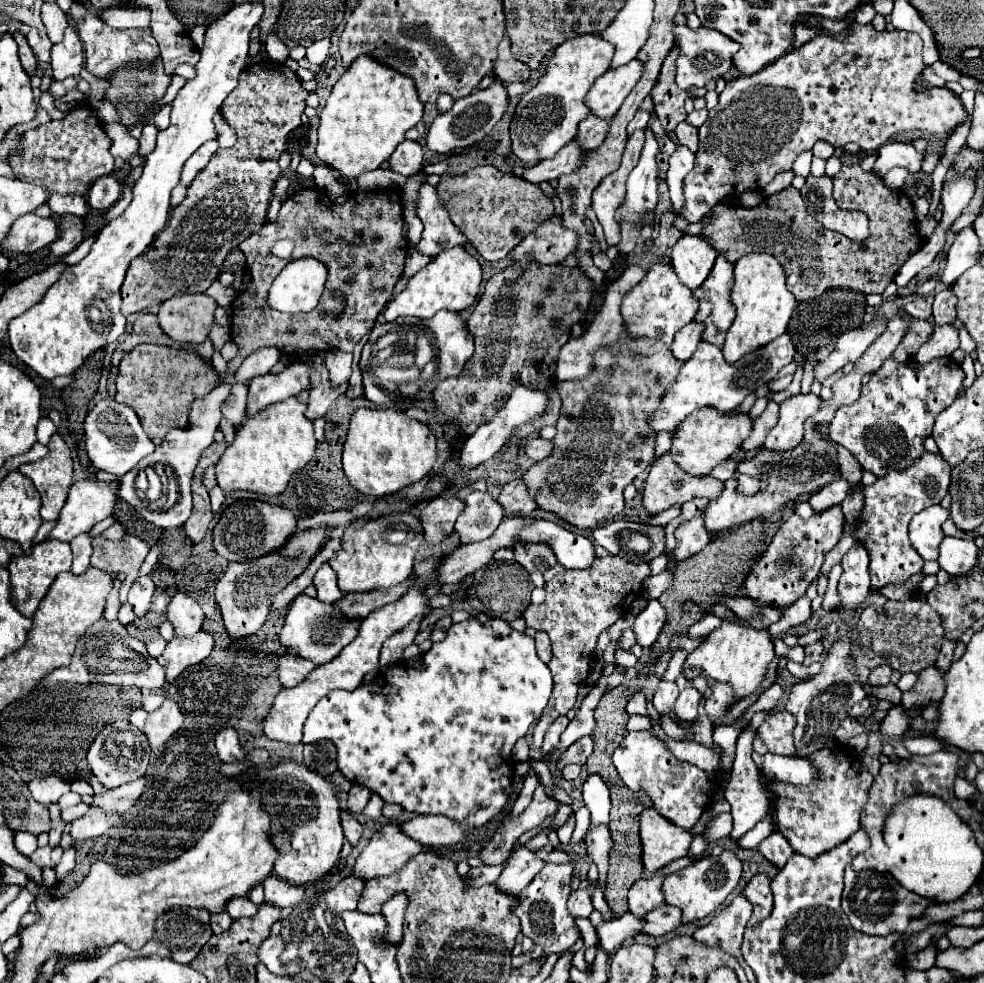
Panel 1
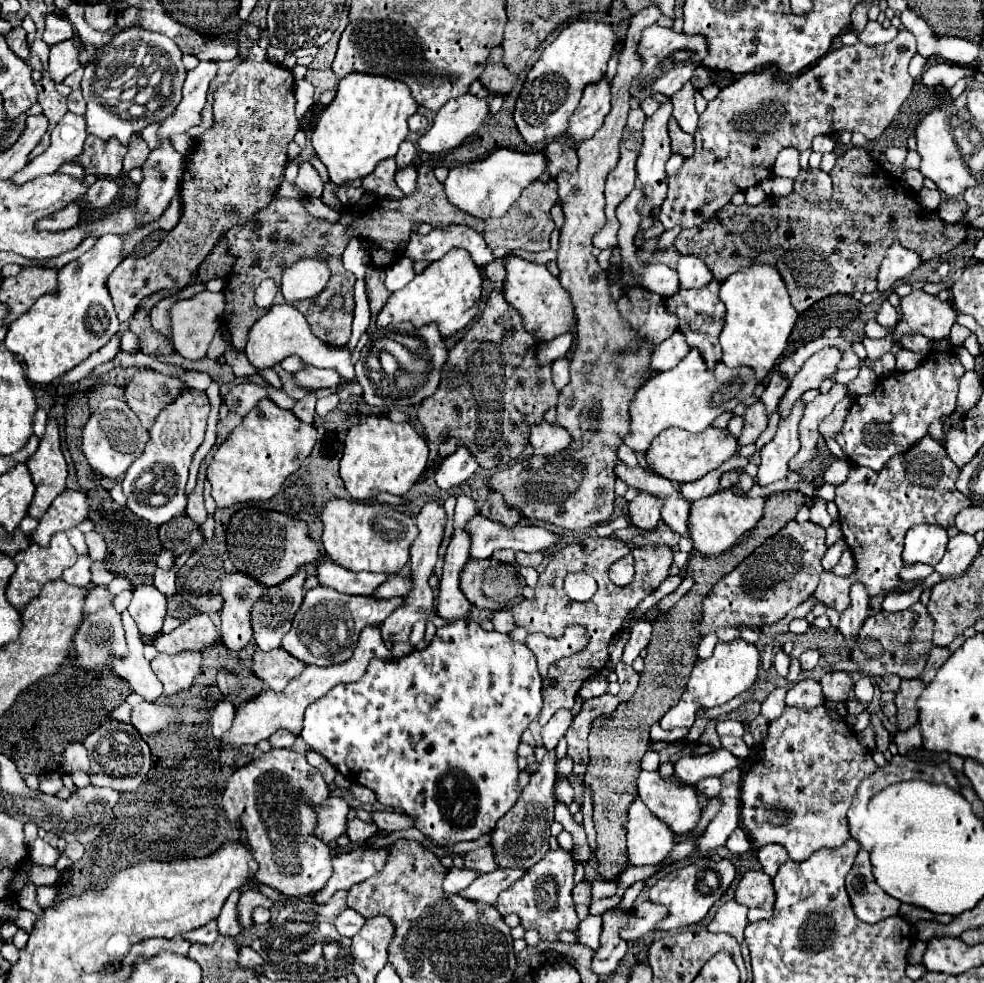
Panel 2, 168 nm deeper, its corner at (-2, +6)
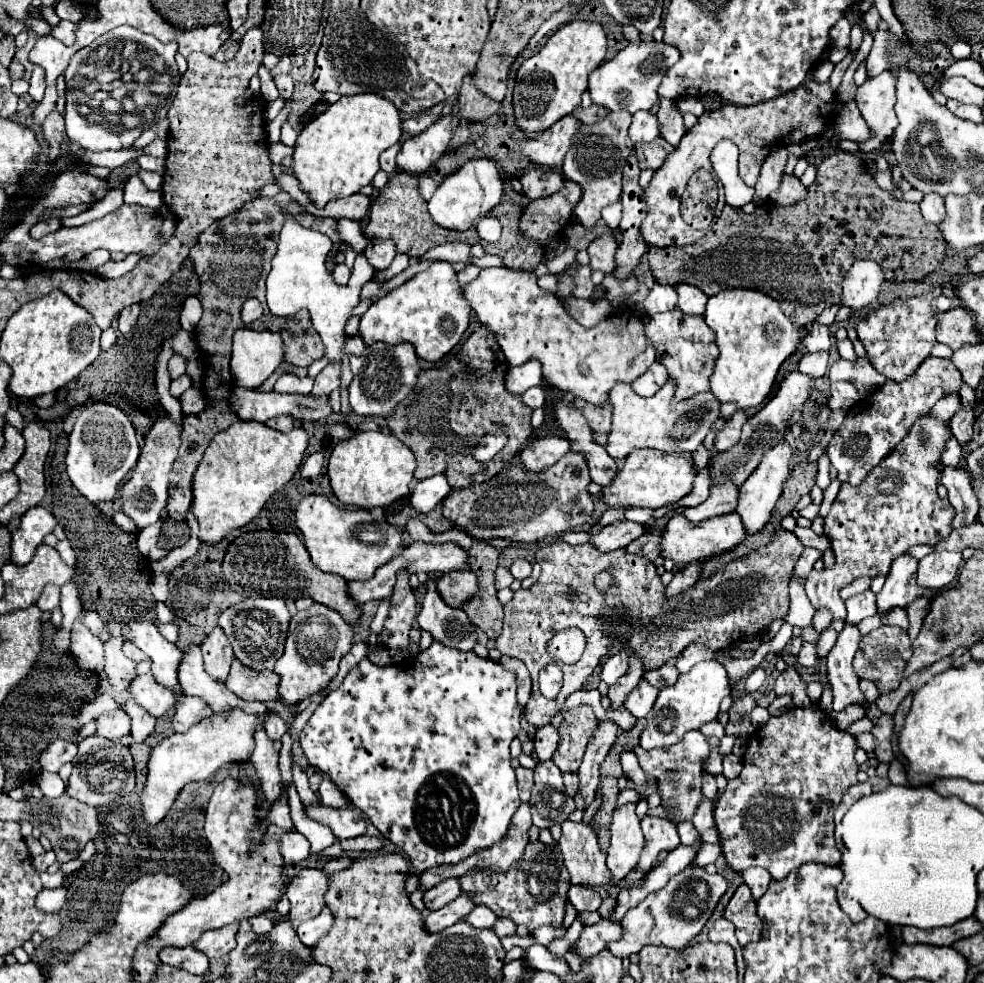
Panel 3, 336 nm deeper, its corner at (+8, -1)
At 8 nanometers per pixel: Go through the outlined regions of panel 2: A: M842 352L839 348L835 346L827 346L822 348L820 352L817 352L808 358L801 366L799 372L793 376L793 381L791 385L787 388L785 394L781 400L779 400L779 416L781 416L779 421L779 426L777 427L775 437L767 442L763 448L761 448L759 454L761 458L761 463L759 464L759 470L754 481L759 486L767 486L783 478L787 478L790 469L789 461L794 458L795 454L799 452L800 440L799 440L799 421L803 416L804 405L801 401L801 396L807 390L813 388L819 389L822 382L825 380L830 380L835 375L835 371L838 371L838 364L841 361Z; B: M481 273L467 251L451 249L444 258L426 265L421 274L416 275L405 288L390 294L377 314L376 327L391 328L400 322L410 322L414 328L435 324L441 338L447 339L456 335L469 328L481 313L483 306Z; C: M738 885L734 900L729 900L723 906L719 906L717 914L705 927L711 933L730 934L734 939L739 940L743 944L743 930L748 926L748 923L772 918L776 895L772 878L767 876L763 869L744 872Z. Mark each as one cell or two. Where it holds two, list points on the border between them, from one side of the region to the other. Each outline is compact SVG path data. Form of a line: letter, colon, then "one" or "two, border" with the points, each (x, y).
A: two, border (800, 398), (793, 405), (789, 414), (781, 419)
B: one
C: two, border (734, 899), (747, 910), (748, 922)

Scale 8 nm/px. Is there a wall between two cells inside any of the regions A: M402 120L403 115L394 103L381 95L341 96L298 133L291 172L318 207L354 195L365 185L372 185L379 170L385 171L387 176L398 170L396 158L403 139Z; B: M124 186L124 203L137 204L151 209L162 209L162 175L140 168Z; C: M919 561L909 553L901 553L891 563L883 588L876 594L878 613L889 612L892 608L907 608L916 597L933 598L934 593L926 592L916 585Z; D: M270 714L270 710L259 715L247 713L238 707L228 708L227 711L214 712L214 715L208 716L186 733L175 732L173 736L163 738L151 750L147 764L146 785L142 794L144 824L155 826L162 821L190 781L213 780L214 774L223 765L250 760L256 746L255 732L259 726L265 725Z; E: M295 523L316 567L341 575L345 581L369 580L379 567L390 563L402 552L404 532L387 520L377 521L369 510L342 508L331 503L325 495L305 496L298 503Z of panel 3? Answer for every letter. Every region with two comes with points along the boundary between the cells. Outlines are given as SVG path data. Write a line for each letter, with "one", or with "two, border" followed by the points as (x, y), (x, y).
A: two, border (399, 144), (393, 144), (380, 153), (378, 157), (380, 169)
B: two, border (136, 173), (147, 187), (152, 190), (161, 191)
C: one
D: one
E: one

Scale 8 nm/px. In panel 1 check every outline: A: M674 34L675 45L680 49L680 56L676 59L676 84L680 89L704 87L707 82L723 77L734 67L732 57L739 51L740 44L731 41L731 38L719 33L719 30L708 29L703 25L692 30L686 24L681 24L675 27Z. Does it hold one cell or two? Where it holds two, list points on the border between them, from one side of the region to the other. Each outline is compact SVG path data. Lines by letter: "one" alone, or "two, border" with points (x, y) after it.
A: one

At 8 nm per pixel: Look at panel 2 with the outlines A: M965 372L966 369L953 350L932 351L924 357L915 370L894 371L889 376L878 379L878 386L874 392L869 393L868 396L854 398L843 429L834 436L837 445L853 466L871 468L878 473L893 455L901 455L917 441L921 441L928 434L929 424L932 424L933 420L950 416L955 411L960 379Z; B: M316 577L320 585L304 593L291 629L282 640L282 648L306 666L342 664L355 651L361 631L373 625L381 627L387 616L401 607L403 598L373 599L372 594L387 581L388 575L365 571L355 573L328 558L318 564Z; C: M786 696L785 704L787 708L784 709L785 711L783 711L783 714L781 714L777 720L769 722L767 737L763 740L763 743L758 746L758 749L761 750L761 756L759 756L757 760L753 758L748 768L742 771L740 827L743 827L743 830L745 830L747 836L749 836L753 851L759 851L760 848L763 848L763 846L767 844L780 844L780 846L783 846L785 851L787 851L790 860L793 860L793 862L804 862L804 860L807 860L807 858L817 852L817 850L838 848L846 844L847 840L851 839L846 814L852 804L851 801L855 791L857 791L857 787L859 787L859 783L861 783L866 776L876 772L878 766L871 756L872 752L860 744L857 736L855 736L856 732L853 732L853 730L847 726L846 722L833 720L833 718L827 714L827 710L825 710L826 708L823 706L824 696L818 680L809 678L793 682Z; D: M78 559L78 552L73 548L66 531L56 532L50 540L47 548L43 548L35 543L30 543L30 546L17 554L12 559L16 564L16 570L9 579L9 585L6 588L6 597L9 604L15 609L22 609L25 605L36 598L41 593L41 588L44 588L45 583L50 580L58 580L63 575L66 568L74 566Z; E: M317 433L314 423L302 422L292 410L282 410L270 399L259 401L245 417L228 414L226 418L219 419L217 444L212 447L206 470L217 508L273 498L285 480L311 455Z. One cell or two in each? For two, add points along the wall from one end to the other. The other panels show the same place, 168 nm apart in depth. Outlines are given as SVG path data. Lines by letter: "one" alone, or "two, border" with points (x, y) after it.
A: one
B: two, border (320, 585), (333, 587), (342, 593), (371, 596)
C: two, border (822, 705), (817, 705), (811, 709), (802, 709), (792, 705), (787, 707)
D: one
E: two, border (242, 417), (241, 421), (211, 453)

